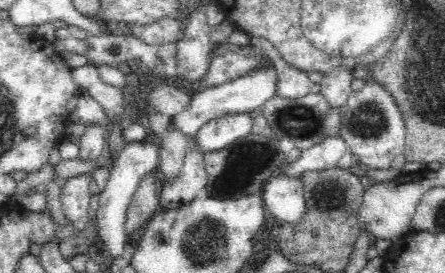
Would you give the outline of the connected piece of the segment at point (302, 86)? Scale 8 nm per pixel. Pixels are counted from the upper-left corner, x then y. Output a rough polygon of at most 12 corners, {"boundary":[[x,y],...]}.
{"boundary":[[250,38],[277,73],[276,93],[303,98],[310,73],[289,66],[269,40]]}

